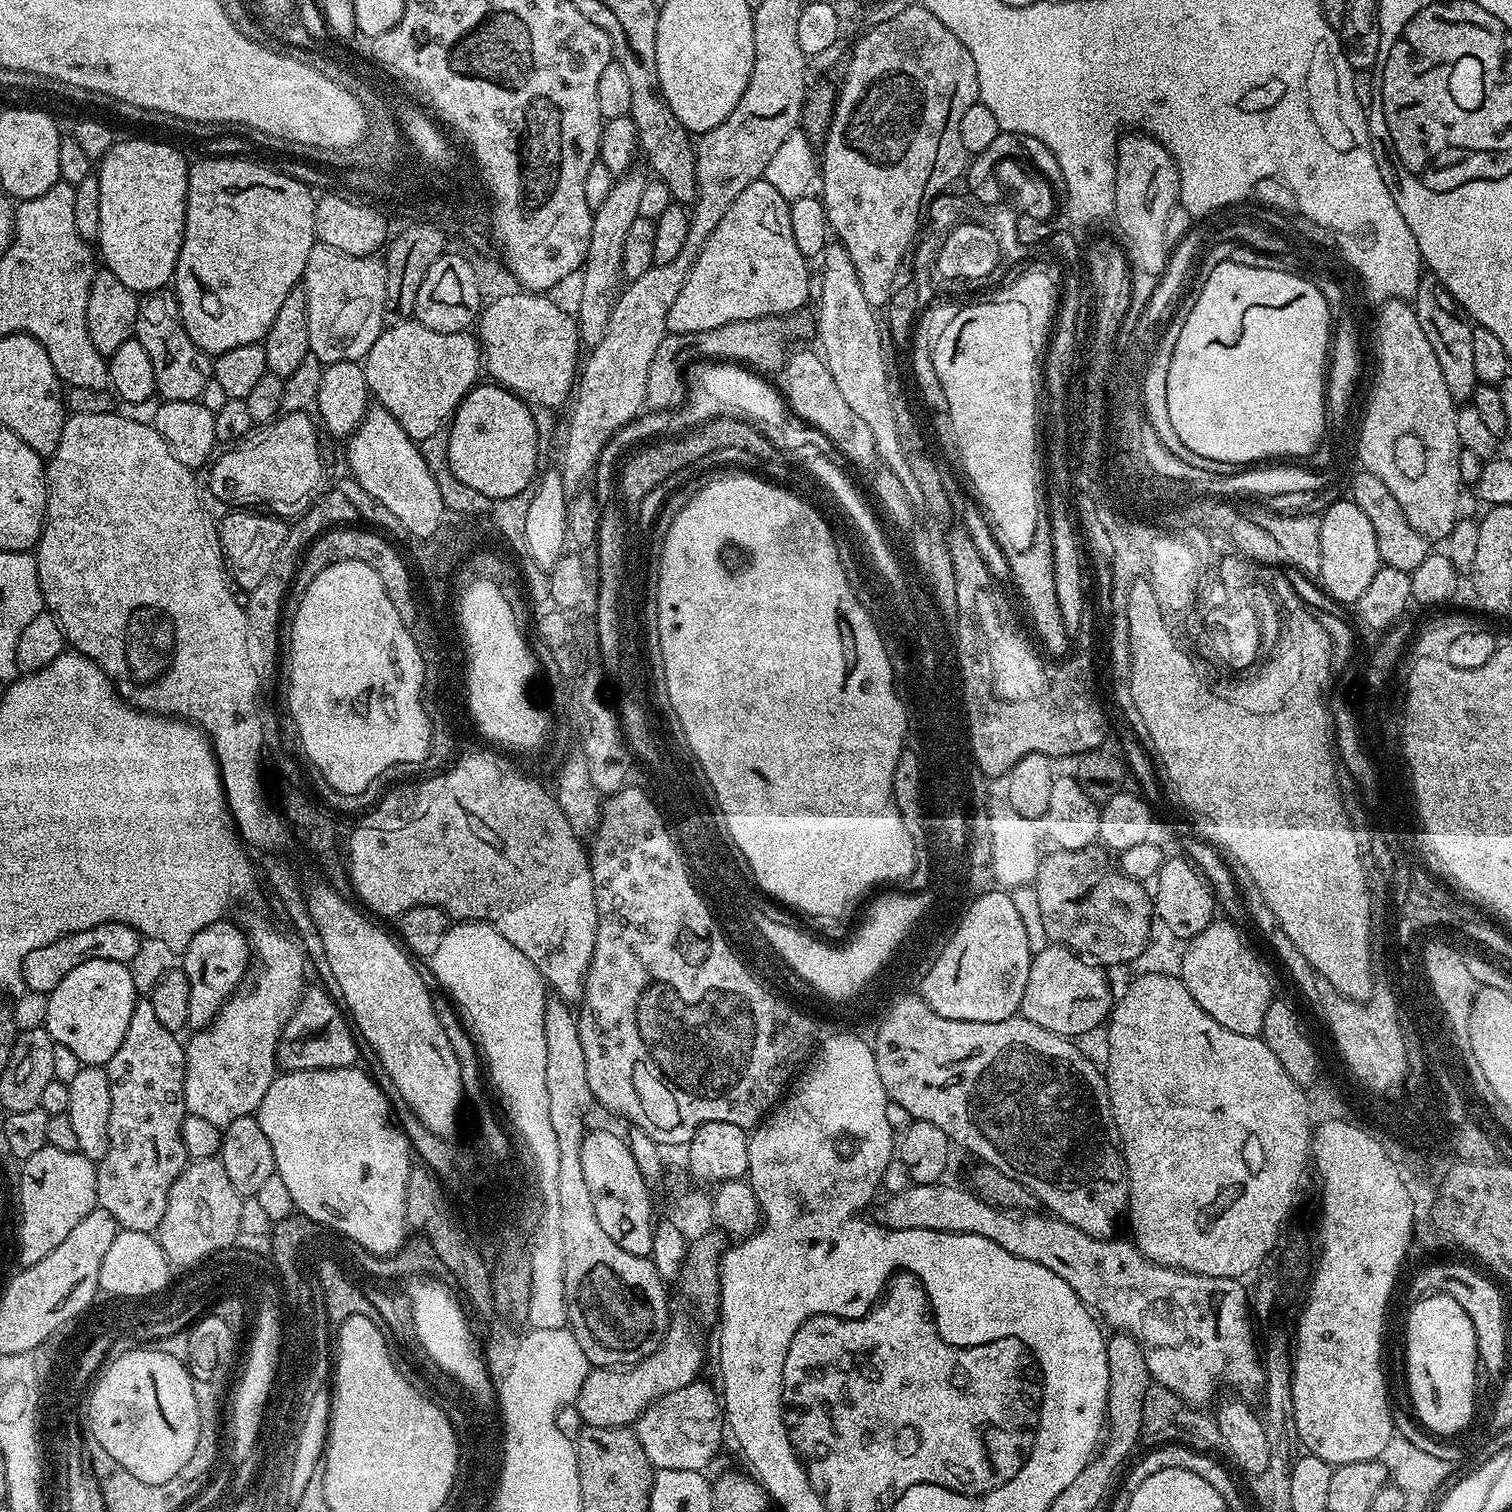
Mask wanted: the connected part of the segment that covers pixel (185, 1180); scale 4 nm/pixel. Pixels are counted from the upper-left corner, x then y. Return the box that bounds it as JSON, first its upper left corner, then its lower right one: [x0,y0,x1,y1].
[158,1157,242,1268]

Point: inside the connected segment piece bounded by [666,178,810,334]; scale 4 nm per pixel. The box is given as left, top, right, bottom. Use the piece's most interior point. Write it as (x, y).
(750, 267)

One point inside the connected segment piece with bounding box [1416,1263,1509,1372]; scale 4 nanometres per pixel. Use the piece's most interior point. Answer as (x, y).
(1481, 1300)

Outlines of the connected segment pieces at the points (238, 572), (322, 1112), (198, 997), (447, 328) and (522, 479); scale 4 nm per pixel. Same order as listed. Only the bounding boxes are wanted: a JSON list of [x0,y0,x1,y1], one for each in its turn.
[[218,510,289,593],[254,1067,414,1257],[182,919,254,1030],[415,254,482,332],[447,382,538,502]]

